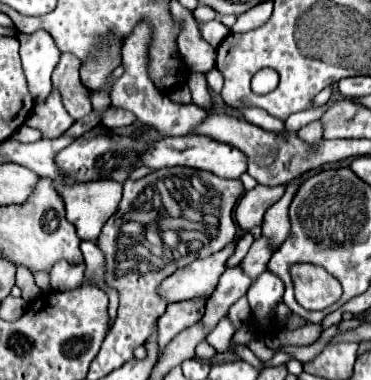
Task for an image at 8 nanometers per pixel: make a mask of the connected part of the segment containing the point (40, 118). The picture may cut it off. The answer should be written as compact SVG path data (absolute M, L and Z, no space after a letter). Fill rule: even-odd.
M53 88L51 96L47 100L37 102L33 106L25 124L41 130L43 136L47 136L47 138L59 138L73 124L73 118L65 110L59 90Z

